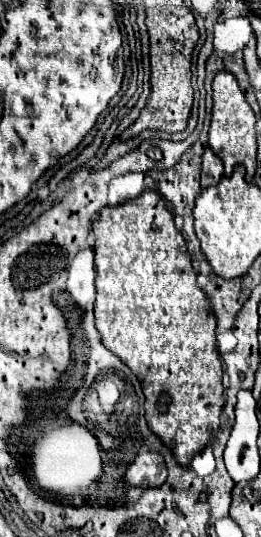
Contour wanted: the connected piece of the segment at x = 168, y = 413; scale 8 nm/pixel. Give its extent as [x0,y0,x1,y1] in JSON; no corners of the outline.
[93,189,225,465]

